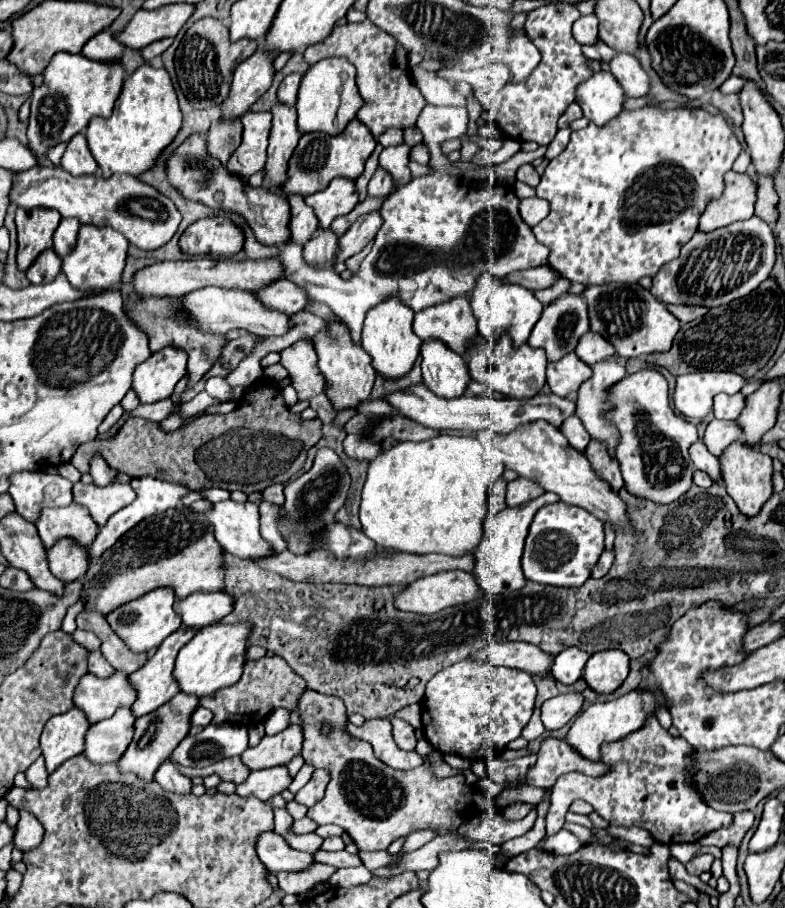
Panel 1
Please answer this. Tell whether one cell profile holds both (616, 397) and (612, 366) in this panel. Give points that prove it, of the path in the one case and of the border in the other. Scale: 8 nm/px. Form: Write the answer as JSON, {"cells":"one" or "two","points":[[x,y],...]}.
{"cells":"two","points":[[613,425],[603,417],[603,413],[609,408],[609,404],[605,401],[606,392],[610,386],[616,384],[617,381],[620,381],[627,374]]}

